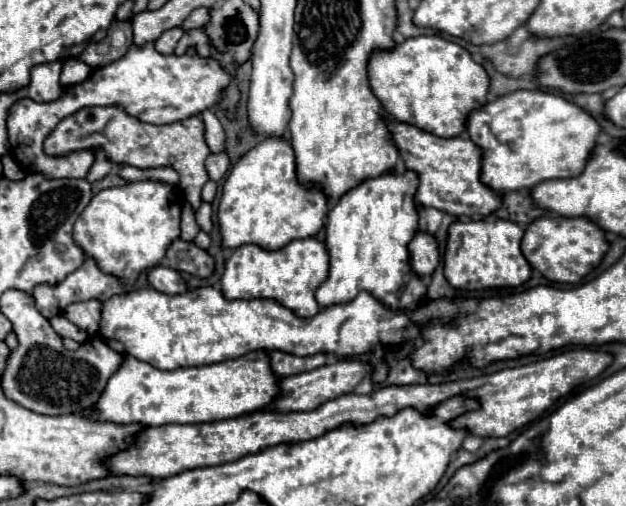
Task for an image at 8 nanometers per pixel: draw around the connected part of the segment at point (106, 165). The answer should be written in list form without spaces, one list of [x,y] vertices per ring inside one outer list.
[[[98,150],[96,152],[96,160],[94,160],[94,164],[92,164],[86,180],[88,182],[96,182],[96,180],[104,178],[110,172],[110,168],[112,168],[112,160],[108,160],[108,156],[102,150]]]

